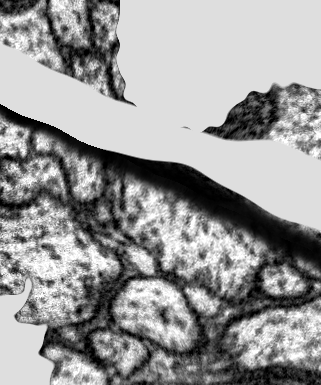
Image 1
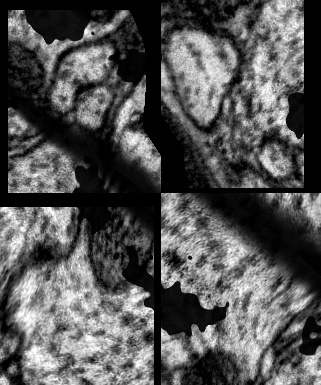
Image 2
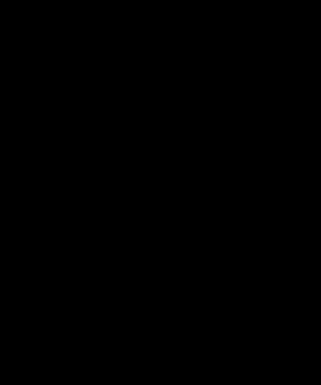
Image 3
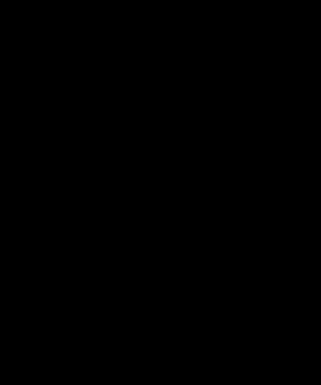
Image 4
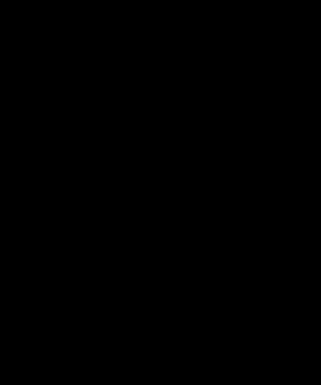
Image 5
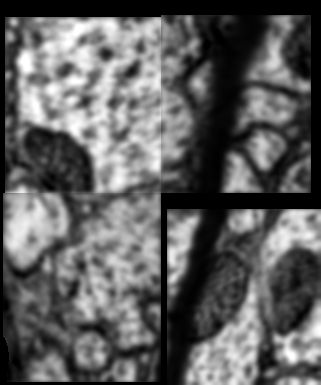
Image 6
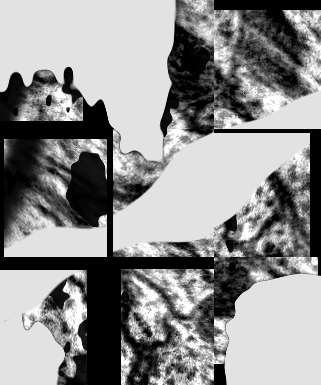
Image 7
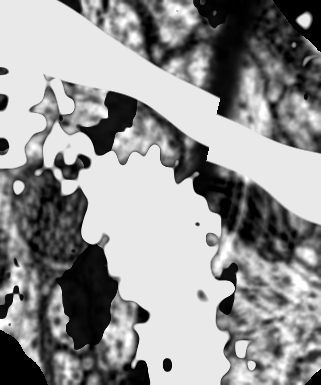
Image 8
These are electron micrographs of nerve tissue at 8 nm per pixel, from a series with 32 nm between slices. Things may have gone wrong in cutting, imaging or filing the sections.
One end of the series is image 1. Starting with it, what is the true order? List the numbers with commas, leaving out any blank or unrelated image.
1, 7, 8, 2, 6

